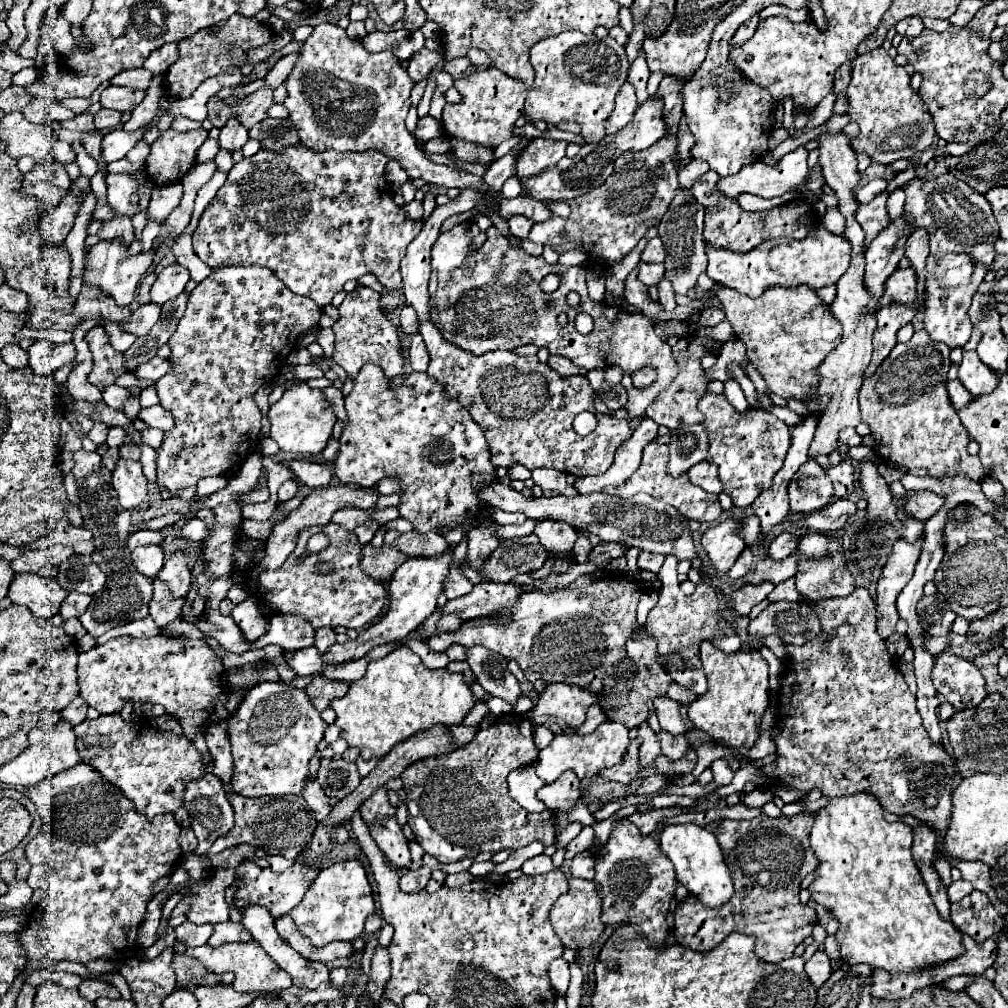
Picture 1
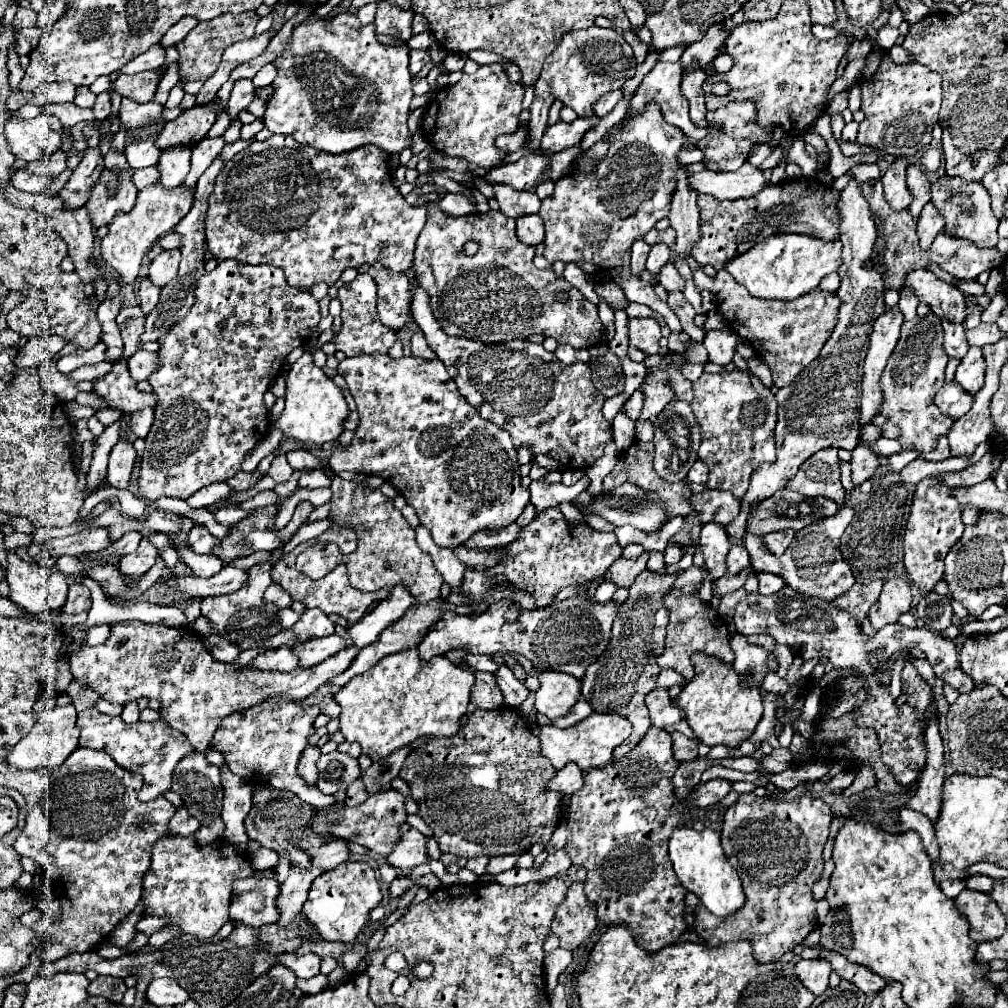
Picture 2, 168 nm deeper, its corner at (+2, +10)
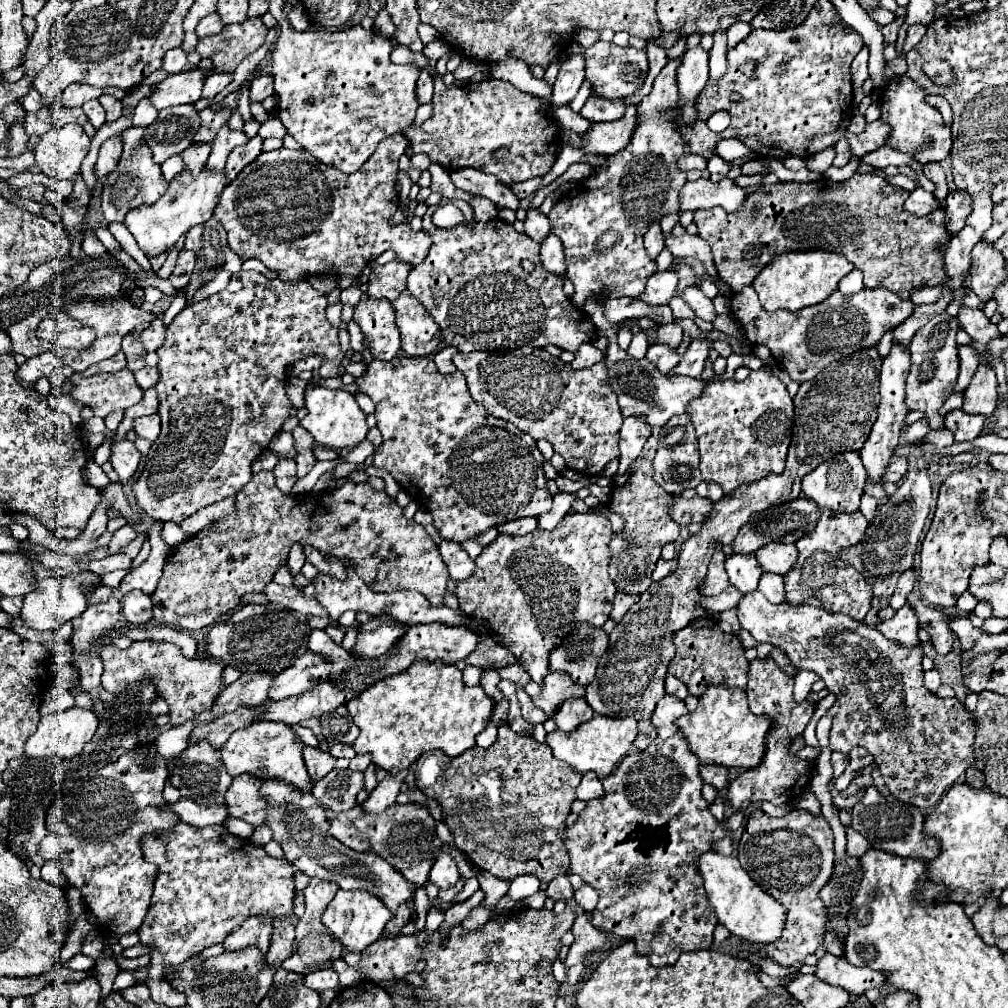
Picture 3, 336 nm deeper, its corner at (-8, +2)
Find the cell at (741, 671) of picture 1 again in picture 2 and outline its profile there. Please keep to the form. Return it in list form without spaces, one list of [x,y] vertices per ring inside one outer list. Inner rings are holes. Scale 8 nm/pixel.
[[[693,653],[691,657],[695,667],[695,677],[683,687],[681,695],[675,699],[689,721],[689,727],[695,735],[709,747],[727,745],[739,747],[741,741],[749,739],[763,715],[763,695],[757,685],[743,685],[741,675],[733,665],[723,663],[717,657],[705,653]]]

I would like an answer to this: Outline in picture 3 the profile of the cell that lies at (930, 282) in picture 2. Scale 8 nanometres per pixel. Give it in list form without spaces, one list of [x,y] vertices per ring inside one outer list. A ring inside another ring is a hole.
[[[961,307],[959,315],[957,315],[957,321],[961,325],[963,331],[969,333],[969,337],[973,339],[973,349],[981,355],[979,361],[987,367],[991,367],[991,361],[987,359],[987,343],[991,339],[999,339],[1003,337],[1003,333],[999,333],[997,325],[993,325],[981,309],[969,309],[969,307]]]

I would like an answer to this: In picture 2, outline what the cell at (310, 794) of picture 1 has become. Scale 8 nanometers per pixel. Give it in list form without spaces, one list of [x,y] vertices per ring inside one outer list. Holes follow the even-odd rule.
[[[307,745],[305,753],[301,753],[297,773],[309,785],[317,783],[317,761],[319,761],[319,757],[321,757],[321,751],[319,751],[319,747],[313,747],[313,745]]]

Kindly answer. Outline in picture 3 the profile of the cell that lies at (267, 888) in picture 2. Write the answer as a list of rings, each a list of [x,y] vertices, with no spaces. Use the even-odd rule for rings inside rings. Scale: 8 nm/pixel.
[[[249,917],[237,931],[227,935],[223,947],[225,951],[259,947],[261,953],[267,953],[269,941],[271,941],[271,921],[267,921],[267,917]]]

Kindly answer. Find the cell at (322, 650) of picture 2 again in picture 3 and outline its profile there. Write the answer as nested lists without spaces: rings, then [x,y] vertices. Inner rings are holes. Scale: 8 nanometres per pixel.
[[[311,651],[303,657],[295,659],[291,667],[287,667],[283,673],[277,675],[269,689],[269,701],[281,701],[299,693],[305,693],[307,689],[313,689],[319,685],[319,681],[327,679],[327,673],[331,671],[331,665],[323,661],[323,657],[315,657]]]

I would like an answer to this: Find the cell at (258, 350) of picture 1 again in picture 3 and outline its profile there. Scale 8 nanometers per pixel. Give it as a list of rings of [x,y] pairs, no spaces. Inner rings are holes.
[[[239,271],[239,273],[231,275],[231,281],[223,291],[219,291],[219,293],[215,293],[215,295],[211,295],[211,297],[207,297],[207,299],[191,305],[191,307],[185,307],[175,317],[175,321],[167,329],[163,345],[157,349],[159,383],[155,385],[155,391],[157,391],[157,397],[159,397],[159,411],[157,413],[161,417],[161,435],[151,445],[149,455],[147,455],[147,463],[145,463],[139,479],[131,487],[139,507],[149,517],[153,517],[155,521],[181,523],[187,517],[191,517],[195,511],[199,511],[201,507],[207,507],[207,505],[217,503],[217,501],[221,501],[229,495],[235,495],[243,485],[247,485],[247,481],[251,479],[251,463],[261,453],[265,453],[267,445],[271,443],[275,433],[281,429],[283,421],[289,417],[291,401],[287,399],[287,393],[285,393],[285,379],[287,379],[287,367],[289,365],[293,365],[295,361],[305,359],[309,355],[319,355],[319,357],[325,359],[323,365],[321,365],[321,377],[339,377],[339,365],[341,365],[345,353],[341,351],[341,345],[339,345],[339,329],[333,327],[325,319],[325,307],[327,307],[327,297],[323,293],[315,291],[305,279],[301,279],[301,281],[281,281],[281,279],[267,279],[265,275],[261,275],[257,271]]]

